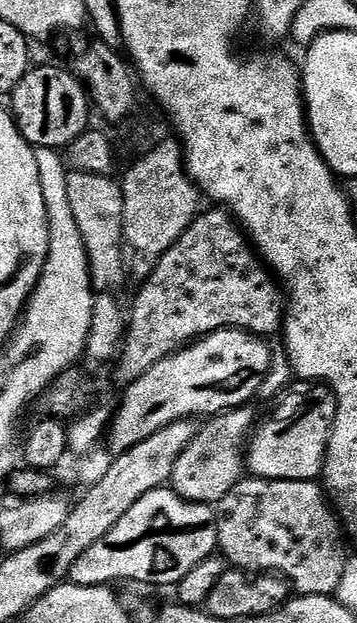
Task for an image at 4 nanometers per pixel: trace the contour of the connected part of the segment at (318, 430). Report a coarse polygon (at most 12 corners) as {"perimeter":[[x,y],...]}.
{"perimeter":[[284,393],[245,451],[254,477],[322,475],[337,400]]}

